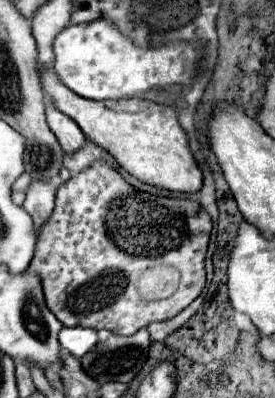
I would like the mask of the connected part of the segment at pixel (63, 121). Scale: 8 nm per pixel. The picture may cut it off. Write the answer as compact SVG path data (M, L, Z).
M47 102L45 114L47 114L47 124L49 124L51 132L57 136L57 140L65 152L75 152L77 148L81 148L81 144L85 142L85 134L69 116L59 112L53 102Z

